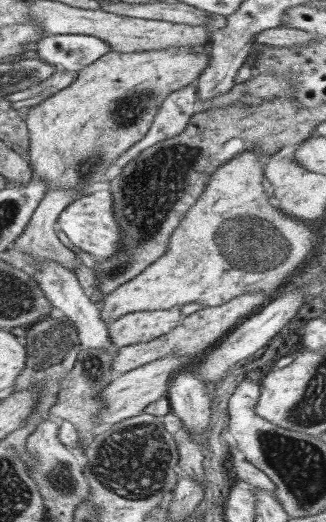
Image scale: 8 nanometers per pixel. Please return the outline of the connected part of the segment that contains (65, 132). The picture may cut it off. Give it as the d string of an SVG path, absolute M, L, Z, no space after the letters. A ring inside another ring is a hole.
M169 46L161 50L147 50L141 52L120 53L109 51L97 60L91 61L85 68L80 68L76 71L76 77L69 86L61 90L53 91L50 97L41 101L36 106L30 107L25 118L26 129L28 130L28 149L26 150L26 160L32 172L35 170L36 177L46 182L46 192L51 189L73 189L76 192L76 198L79 196L88 195L91 192L91 184L95 182L105 181L103 173L109 168L109 165L114 163L114 160L125 150L135 144L147 132L150 124L152 123L153 115L158 111L160 104L163 102L165 96L170 92L176 91L189 83L195 82L198 74L206 67L209 62L208 48L201 53L191 53L189 46Z

